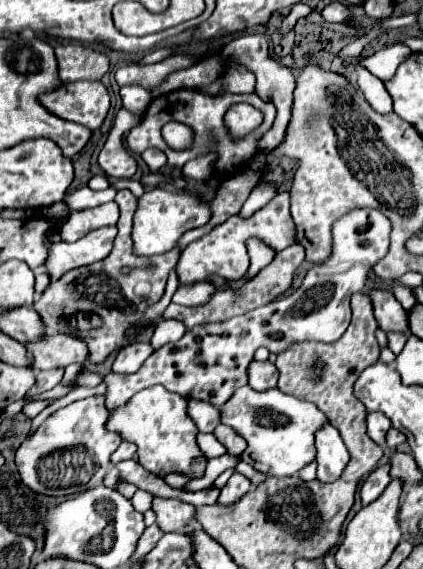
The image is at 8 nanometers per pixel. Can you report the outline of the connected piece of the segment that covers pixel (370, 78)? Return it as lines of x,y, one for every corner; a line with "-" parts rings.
356,66
358,72
358,86
364,92
366,100
372,104
374,110
380,112
392,112
392,98
388,94
388,90
384,88
384,82
380,78
376,78
374,74
370,74
364,66

